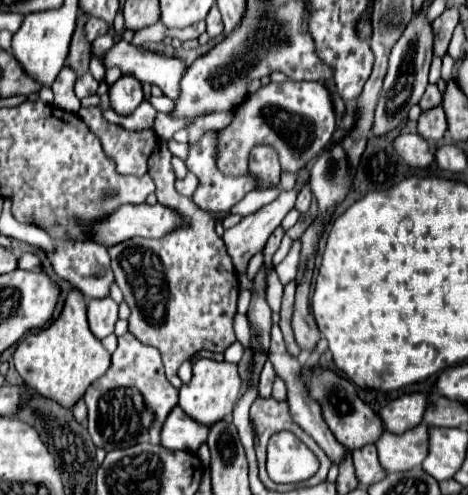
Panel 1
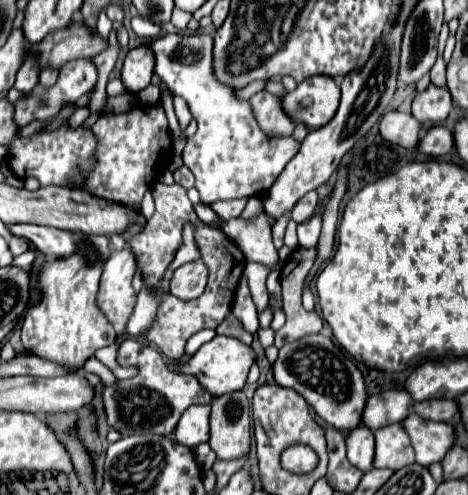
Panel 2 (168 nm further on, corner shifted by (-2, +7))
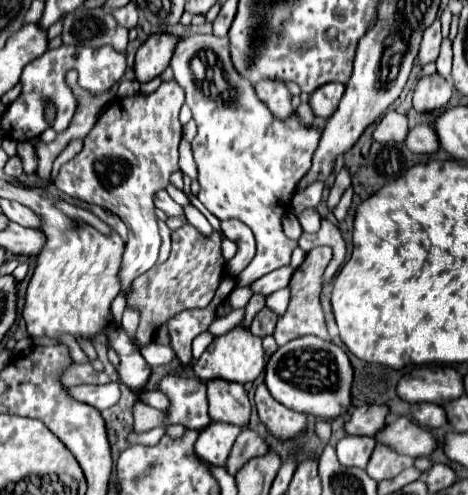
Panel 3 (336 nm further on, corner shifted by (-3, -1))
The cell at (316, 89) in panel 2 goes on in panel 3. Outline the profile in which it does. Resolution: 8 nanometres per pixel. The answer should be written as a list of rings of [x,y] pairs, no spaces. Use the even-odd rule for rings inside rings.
[[[324,84],[322,88],[318,88],[312,96],[310,96],[310,108],[314,112],[314,116],[320,116],[320,118],[328,118],[332,116],[332,112],[336,112],[338,108],[338,102],[344,94],[344,84]]]

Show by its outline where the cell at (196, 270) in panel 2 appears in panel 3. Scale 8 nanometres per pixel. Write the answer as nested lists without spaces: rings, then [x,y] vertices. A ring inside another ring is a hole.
[[[184,224],[172,232],[172,250],[169,258],[163,264],[155,264],[154,268],[150,268],[132,282],[132,288],[128,290],[128,306],[140,312],[140,324],[136,330],[140,346],[154,342],[156,328],[166,324],[176,312],[206,308],[212,302],[226,263],[220,244],[222,232],[214,230],[210,236],[202,236],[192,224]],[[180,244],[186,244],[186,248],[181,248]]]

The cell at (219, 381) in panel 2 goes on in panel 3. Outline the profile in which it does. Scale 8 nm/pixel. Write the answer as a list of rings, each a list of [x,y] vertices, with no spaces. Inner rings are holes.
[[[236,326],[230,332],[216,336],[212,344],[206,348],[206,352],[192,364],[192,370],[204,382],[210,378],[224,378],[230,382],[246,384],[254,382],[262,374],[264,364],[266,364],[266,354],[262,348],[262,338],[254,336],[246,326]]]

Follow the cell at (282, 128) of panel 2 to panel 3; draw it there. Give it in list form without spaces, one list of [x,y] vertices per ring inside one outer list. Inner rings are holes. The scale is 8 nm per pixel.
[[[260,80],[260,84],[256,84],[256,94],[264,104],[268,104],[268,108],[278,118],[288,118],[292,114],[292,104],[290,104],[292,94],[286,88],[286,82],[282,82],[282,80]]]

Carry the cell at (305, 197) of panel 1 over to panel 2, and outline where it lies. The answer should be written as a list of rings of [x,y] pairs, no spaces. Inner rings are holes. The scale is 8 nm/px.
[[[311,190],[311,192],[307,192],[307,194],[295,204],[295,208],[291,210],[291,216],[293,216],[293,220],[295,220],[297,224],[301,224],[301,222],[309,220],[309,218],[315,214],[315,208],[317,208],[317,192]]]

